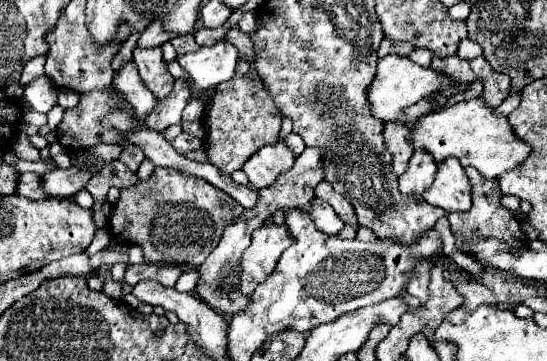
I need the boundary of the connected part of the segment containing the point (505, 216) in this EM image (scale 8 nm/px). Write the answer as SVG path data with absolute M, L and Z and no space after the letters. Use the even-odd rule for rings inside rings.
M467 167L467 177L471 183L471 195L473 195L473 207L465 213L449 213L451 219L451 231L455 233L455 249L461 253L469 253L469 249L463 249L465 243L473 243L475 239L485 239L485 237L493 237L499 241L505 241L507 245L511 245L511 249L521 249L527 245L527 237L521 231L521 223L515 219L515 215L505 209L501 205L501 189L497 185L497 179L485 179L481 177L481 173L477 173L477 169Z

